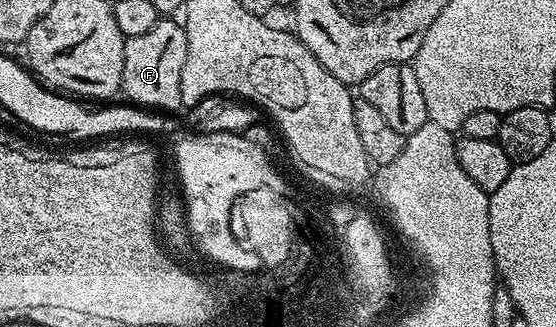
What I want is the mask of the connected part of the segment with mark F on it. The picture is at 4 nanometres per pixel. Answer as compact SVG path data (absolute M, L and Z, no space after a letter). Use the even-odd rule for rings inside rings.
M170 16L159 17L158 22L152 24L149 32L126 39L121 93L127 94L130 97L127 99L136 107L149 108L155 112L181 111L183 109L182 97L180 96L180 76L184 76L184 60L188 56L188 36L185 25L181 21L173 22L174 20Z

